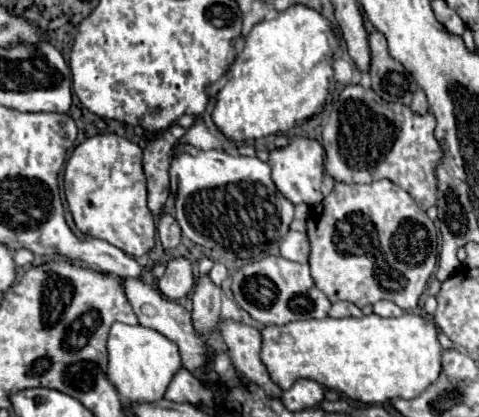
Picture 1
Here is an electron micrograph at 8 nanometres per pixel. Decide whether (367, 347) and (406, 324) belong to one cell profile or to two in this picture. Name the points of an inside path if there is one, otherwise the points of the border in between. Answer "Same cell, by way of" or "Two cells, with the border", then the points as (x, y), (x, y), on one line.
Same cell, by way of (387, 334)

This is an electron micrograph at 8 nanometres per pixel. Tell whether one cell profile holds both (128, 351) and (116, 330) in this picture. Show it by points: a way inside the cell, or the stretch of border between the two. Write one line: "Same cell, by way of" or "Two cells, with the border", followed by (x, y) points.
Same cell, by way of (136, 351)

